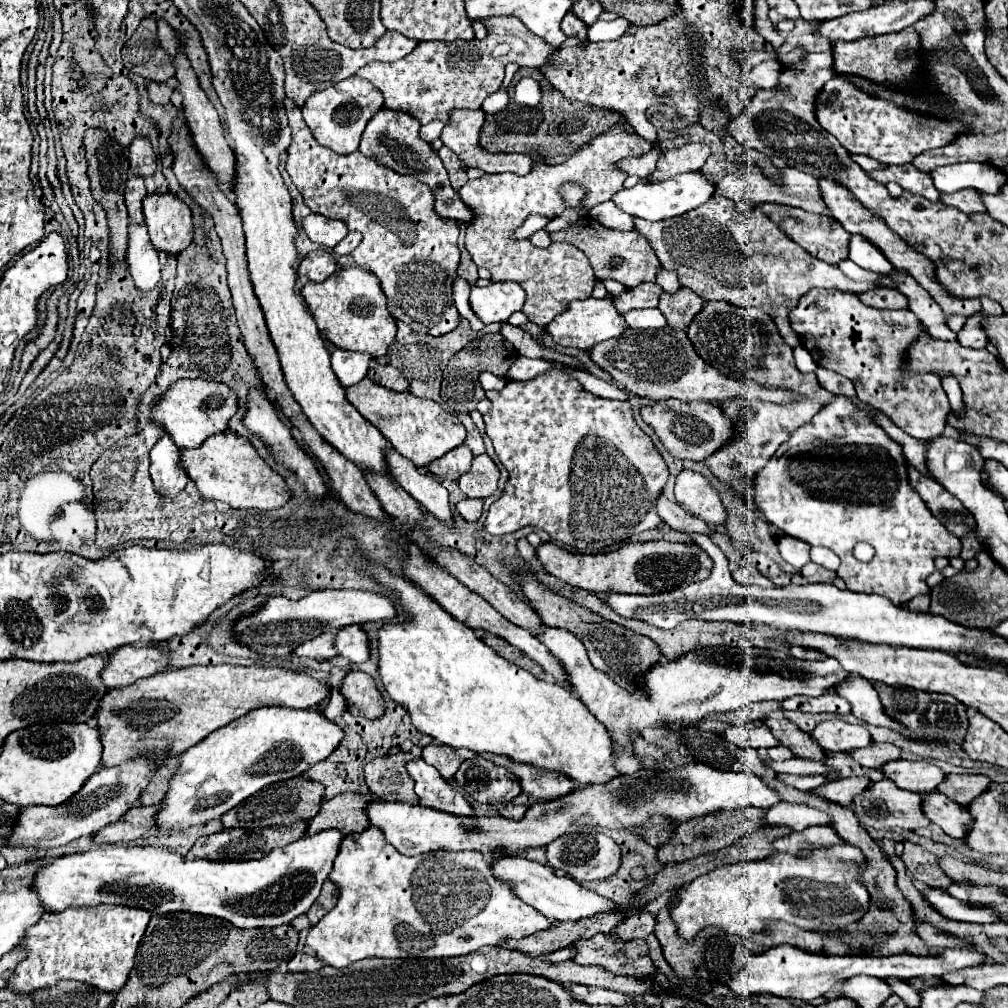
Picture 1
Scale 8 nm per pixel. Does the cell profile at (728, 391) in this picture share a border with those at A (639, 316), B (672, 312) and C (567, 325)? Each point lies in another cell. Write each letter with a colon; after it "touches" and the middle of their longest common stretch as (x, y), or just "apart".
A: touches (647, 328)
B: touches (677, 328)
C: touches (606, 339)

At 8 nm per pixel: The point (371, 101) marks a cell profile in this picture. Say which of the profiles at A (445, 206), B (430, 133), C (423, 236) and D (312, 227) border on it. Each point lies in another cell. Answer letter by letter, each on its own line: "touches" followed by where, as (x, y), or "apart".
A: touches (365, 128)
B: apart
C: touches (318, 141)
D: apart

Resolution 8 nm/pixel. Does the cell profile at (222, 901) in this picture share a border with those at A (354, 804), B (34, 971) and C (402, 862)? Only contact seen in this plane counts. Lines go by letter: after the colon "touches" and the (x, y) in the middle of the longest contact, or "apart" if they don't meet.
A: touches (326, 829)
B: touches (98, 905)
C: touches (335, 856)

